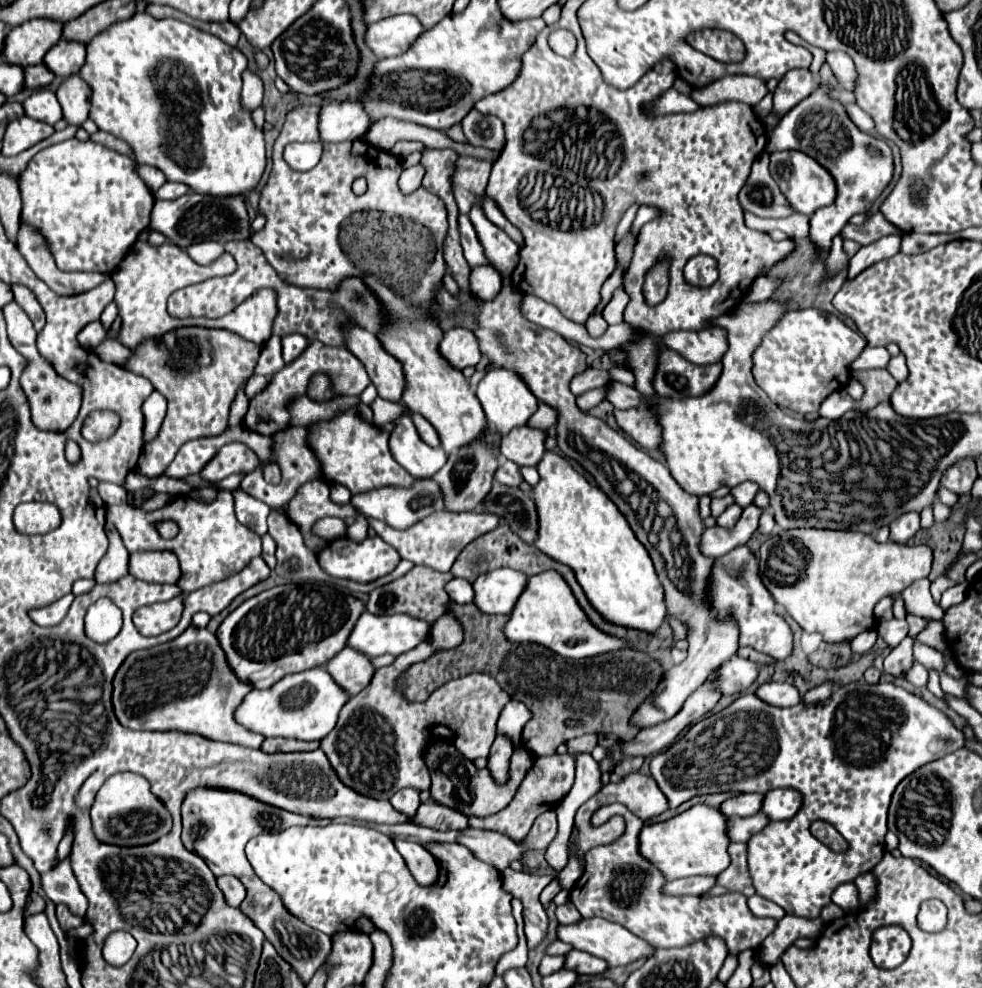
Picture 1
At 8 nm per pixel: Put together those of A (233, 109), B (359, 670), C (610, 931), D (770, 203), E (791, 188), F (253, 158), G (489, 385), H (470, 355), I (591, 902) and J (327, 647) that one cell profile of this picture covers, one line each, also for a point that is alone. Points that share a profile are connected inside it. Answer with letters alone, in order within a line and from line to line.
A F
B
C
D
E
G
H
I
J

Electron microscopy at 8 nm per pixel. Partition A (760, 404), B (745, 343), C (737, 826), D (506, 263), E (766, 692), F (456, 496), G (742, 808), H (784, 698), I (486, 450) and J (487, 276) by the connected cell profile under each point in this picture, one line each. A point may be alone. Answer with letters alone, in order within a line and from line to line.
A B
C
D
E H
F I
G
J

